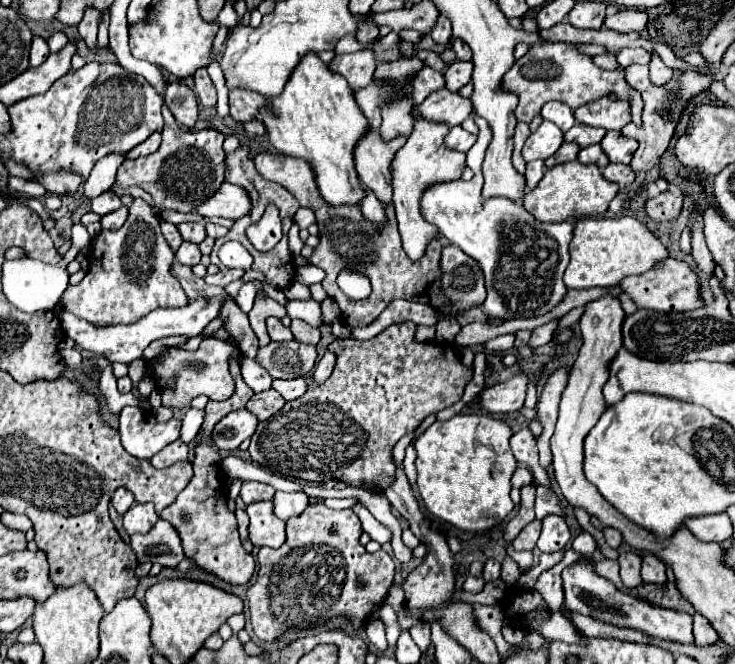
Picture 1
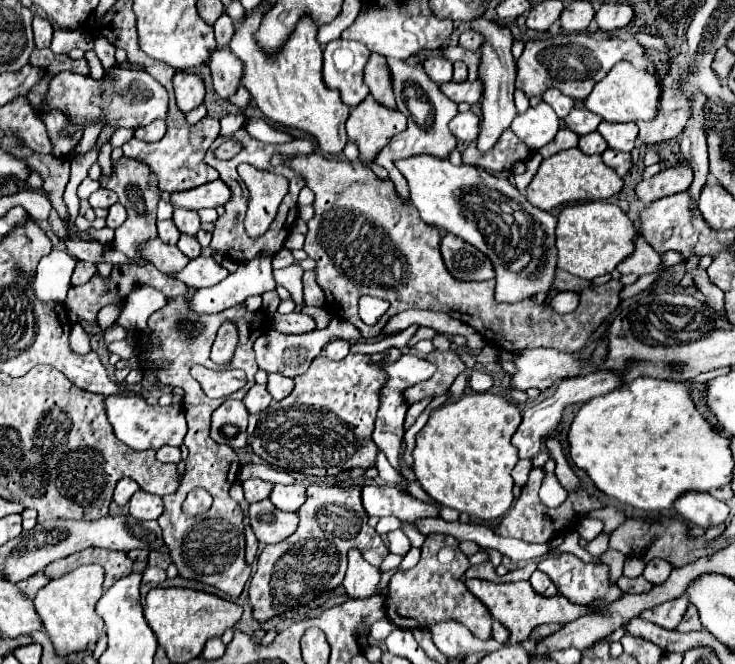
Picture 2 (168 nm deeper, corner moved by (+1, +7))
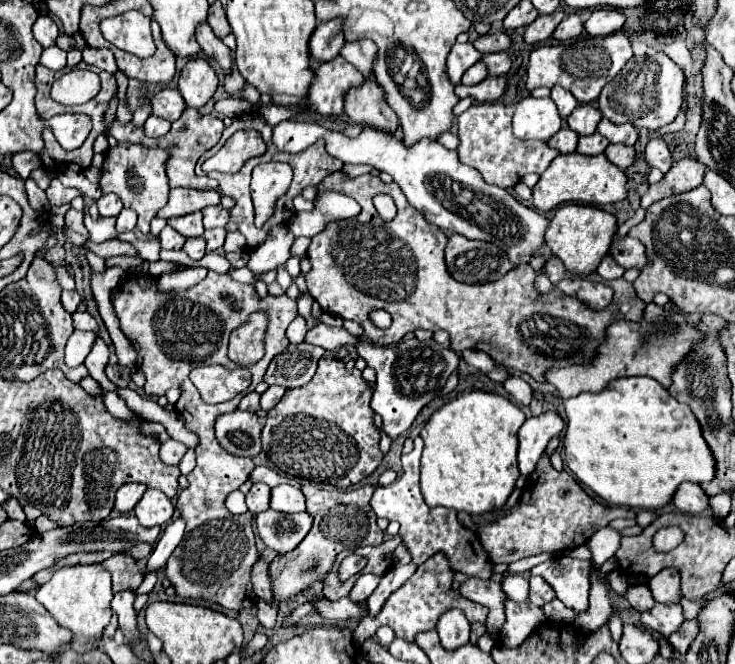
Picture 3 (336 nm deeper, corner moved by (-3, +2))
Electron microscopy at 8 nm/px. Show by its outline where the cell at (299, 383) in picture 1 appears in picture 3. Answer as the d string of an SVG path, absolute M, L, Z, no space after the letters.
M271 385L271 387L261 395L261 407L263 407L265 411L271 411L271 409L279 403L279 399L283 397L283 393L285 393L285 387Z

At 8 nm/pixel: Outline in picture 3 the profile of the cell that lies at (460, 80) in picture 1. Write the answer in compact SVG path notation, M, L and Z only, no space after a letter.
M475 63L475 67L471 67L469 71L465 71L461 83L463 85L477 85L481 83L483 79L487 79L489 73L487 73L487 65L485 63Z

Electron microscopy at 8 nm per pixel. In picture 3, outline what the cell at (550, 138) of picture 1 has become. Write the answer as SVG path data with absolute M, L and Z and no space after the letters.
M523 97L515 103L513 135L517 139L543 139L549 141L561 129L561 117L555 103L535 97Z

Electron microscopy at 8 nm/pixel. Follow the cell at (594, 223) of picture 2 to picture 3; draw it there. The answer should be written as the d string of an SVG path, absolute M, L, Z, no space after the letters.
M565 203L555 211L553 219L549 221L549 227L545 231L545 243L551 247L553 255L563 261L567 271L575 275L589 275L597 269L603 255L609 251L609 243L613 243L615 233L617 221L611 213L605 213L589 205Z

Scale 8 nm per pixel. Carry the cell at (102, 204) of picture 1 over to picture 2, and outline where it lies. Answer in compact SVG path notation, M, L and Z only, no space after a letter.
M99 188L97 192L93 192L91 196L89 196L89 204L93 206L93 208L109 208L109 206L113 206L117 202L117 194L113 192L113 190L107 190L107 188Z

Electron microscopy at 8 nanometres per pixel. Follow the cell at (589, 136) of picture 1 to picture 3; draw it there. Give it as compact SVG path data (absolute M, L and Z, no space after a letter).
M577 105L575 111L567 117L569 129L577 131L579 135L593 135L597 131L597 123L601 113L593 105Z

